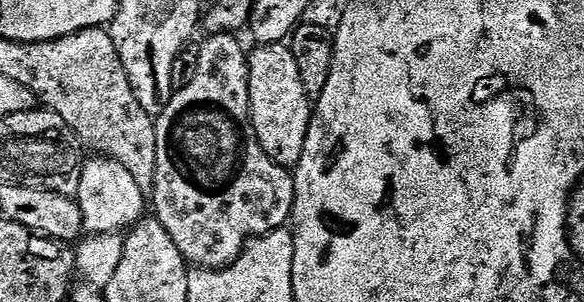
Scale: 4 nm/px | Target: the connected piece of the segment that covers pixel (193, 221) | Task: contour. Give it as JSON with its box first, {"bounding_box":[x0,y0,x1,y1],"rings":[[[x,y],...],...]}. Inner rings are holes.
{"bounding_box":[150,33,296,269],"rings":[[[214,33],[203,38],[200,54],[196,57],[196,74],[188,81],[184,90],[179,90],[174,107],[163,109],[160,116],[155,118],[156,138],[158,139],[158,167],[156,169],[156,184],[150,194],[150,205],[154,210],[156,220],[166,227],[170,239],[174,239],[174,247],[183,255],[189,266],[202,269],[225,269],[238,259],[244,246],[253,239],[259,239],[276,229],[285,228],[289,224],[294,199],[296,198],[295,176],[285,166],[279,165],[266,151],[262,151],[262,143],[258,143],[258,135],[254,135],[254,123],[250,111],[250,87],[248,86],[248,53],[240,46],[240,37],[230,33]]]}

